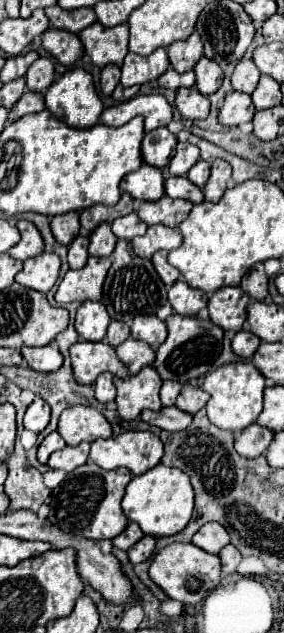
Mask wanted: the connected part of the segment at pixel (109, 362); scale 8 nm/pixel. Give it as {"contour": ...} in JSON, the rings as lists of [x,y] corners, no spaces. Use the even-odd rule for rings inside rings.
{"contour":[[[77,341],[75,345],[71,345],[69,353],[73,363],[73,373],[79,383],[91,385],[103,371],[111,371],[121,379],[127,377],[127,367],[121,363],[115,349],[105,341],[99,343]]]}

